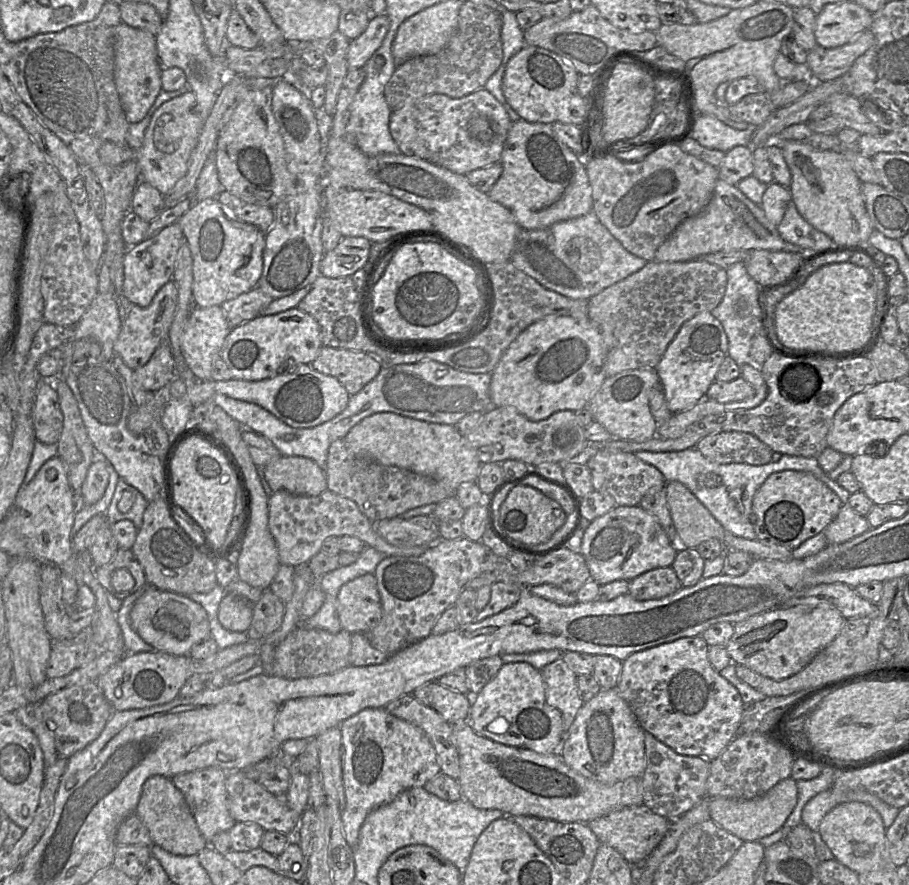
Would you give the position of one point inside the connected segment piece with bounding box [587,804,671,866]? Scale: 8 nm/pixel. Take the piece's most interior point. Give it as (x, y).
(635, 831)

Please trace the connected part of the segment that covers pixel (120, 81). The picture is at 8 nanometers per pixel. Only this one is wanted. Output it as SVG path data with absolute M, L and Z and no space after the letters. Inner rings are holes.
M120 23L114 44L114 79L121 105L130 124L140 122L162 91L162 65L159 61L156 36Z

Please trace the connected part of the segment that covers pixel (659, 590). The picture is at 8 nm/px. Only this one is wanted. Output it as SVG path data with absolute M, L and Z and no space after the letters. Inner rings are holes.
M672 566L655 568L632 579L629 594L636 600L645 601L666 597L682 586Z

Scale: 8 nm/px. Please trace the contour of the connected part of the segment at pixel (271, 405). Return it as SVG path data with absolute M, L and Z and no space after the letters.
M310 364L291 365L280 369L280 374L258 381L230 379L203 380L186 383L185 398L193 406L211 401L216 393L233 399L254 403L294 428L312 428L340 414L347 406L350 395L333 376L316 371Z

